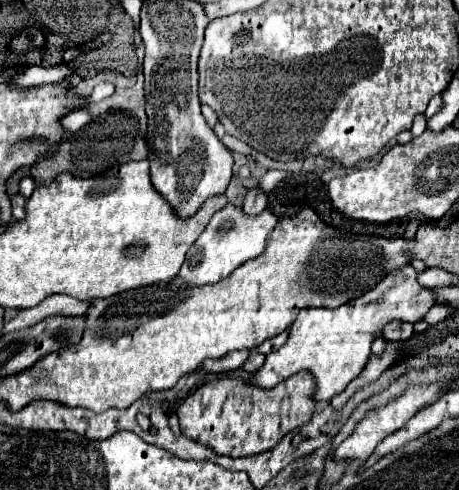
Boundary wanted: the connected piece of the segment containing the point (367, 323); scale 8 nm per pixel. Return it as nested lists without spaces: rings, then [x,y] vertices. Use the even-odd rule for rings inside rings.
[[[410,264],[386,274],[372,290],[350,300],[348,304],[328,310],[328,308],[304,308],[290,326],[290,334],[284,346],[270,352],[260,370],[248,384],[260,388],[274,388],[278,382],[290,378],[300,370],[308,370],[314,376],[314,400],[328,402],[332,396],[340,394],[350,380],[354,380],[370,358],[370,342],[382,334],[382,328],[392,322],[420,322],[422,316],[434,306],[434,294],[422,288],[416,280],[416,272]]]

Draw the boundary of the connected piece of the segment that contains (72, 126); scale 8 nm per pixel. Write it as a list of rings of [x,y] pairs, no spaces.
[[[79,109],[66,115],[60,122],[63,128],[72,135],[91,121],[91,115],[85,109]]]

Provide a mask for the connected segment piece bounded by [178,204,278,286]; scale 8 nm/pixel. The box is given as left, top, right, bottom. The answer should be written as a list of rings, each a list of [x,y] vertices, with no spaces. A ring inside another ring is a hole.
[[[228,204],[224,210],[216,212],[212,220],[208,222],[206,230],[198,236],[198,240],[190,246],[186,252],[186,260],[180,268],[180,278],[186,284],[192,286],[204,286],[204,284],[216,284],[230,276],[240,264],[244,264],[250,258],[256,258],[264,252],[268,234],[274,230],[278,218],[272,216],[272,212],[262,212],[258,216],[246,216],[238,206]]]

